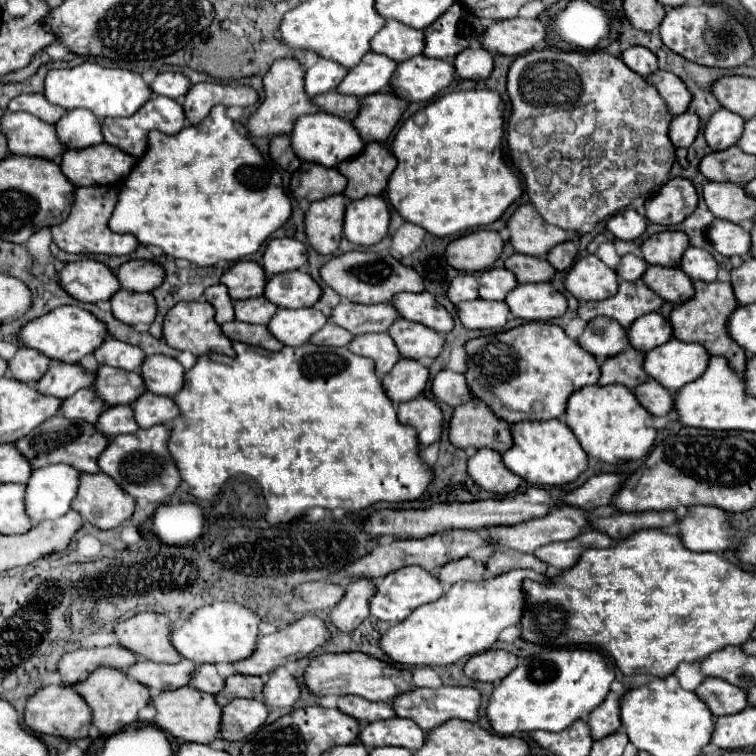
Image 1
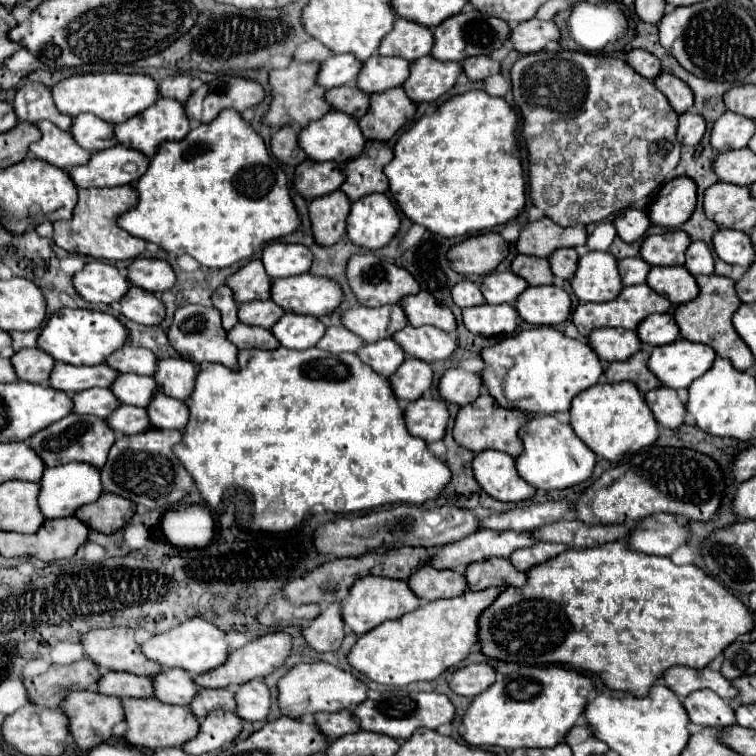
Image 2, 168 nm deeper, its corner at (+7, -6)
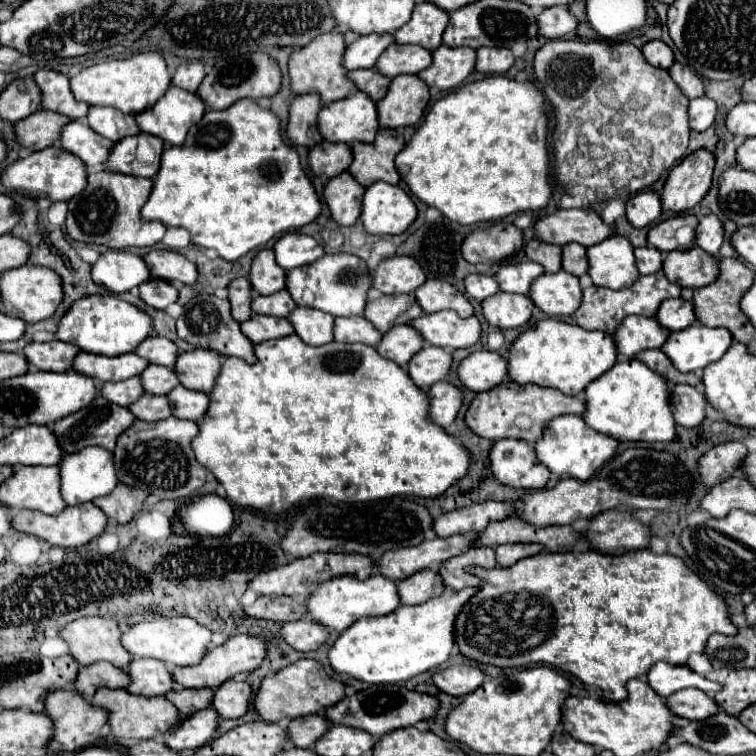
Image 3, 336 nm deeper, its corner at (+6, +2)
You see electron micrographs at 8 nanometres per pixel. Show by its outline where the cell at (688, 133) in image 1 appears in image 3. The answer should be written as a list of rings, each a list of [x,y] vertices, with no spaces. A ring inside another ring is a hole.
[[[706,96],[694,98],[694,100],[690,100],[688,112],[690,112],[690,128],[702,132],[702,130],[710,128],[716,118],[716,102]]]

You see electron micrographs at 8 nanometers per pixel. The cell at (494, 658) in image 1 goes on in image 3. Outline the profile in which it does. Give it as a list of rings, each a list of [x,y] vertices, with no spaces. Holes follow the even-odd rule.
[[[460,664],[460,666],[450,666],[432,676],[434,686],[450,696],[464,696],[476,690],[484,682],[484,672],[476,666]]]

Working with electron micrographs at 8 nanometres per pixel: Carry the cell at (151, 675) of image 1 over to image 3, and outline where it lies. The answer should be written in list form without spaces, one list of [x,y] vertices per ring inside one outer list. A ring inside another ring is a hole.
[[[96,662],[90,666],[80,666],[78,678],[74,678],[74,688],[90,700],[98,688],[126,688],[128,676],[124,670],[110,666],[108,662]]]

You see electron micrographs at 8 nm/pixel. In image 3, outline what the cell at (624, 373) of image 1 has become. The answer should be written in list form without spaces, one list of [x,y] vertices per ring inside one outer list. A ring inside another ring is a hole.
[[[644,350],[644,352],[640,352],[636,358],[642,360],[646,366],[650,366],[652,370],[664,374],[664,376],[666,376],[670,382],[674,382],[674,384],[690,384],[690,386],[694,386],[694,388],[702,386],[702,380],[698,378],[698,374],[694,374],[694,372],[690,372],[690,374],[678,372],[678,370],[674,368],[674,364],[672,364],[670,360],[666,360],[666,354],[664,354],[662,350]]]

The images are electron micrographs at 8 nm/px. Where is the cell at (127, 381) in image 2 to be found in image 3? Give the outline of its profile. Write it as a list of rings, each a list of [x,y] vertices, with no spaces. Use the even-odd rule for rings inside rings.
[[[150,364],[144,372],[142,372],[142,384],[144,390],[150,394],[168,394],[172,388],[176,388],[178,376],[174,372],[174,368],[166,368],[166,366],[154,366]]]

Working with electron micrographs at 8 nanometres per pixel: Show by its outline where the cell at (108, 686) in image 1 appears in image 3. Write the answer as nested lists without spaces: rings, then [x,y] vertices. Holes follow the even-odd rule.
[[[66,688],[66,690],[54,690],[46,696],[46,710],[48,718],[54,722],[54,740],[62,746],[62,750],[66,752],[78,752],[86,746],[92,746],[98,740],[98,732],[100,728],[106,724],[108,720],[108,712],[104,708],[98,706],[90,706],[84,696],[74,690],[74,688]]]

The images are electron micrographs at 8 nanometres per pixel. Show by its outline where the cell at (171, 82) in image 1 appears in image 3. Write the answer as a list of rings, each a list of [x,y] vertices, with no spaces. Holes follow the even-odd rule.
[[[190,62],[190,64],[182,64],[174,78],[172,78],[172,84],[178,86],[178,88],[184,88],[188,92],[196,92],[200,82],[204,80],[206,72],[204,72],[204,66],[200,62]]]

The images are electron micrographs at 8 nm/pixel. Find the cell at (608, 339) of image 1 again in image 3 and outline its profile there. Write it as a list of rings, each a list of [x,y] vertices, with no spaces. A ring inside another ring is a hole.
[[[630,316],[618,326],[614,340],[620,354],[634,358],[642,350],[662,348],[668,336],[670,332],[654,316]]]

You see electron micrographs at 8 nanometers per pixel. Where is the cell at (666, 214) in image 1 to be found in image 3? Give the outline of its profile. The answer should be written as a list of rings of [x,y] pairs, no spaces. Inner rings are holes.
[[[696,150],[676,164],[662,190],[662,208],[672,212],[686,212],[694,208],[710,190],[716,158],[710,150]]]

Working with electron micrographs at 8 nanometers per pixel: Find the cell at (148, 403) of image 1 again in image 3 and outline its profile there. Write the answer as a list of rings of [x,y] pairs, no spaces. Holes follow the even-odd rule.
[[[178,386],[170,392],[168,396],[174,404],[174,416],[184,418],[184,420],[202,420],[208,404],[210,404],[210,396],[204,392],[196,392],[196,390],[188,390],[184,386]]]

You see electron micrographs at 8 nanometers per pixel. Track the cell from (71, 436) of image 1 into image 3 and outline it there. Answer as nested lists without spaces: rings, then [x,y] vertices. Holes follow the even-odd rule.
[[[98,396],[98,398],[92,400],[90,406],[78,410],[76,414],[70,414],[70,416],[58,420],[58,422],[54,424],[54,432],[56,432],[58,436],[62,436],[62,448],[64,448],[68,454],[78,452],[78,450],[82,450],[82,448],[86,448],[86,446],[102,446],[102,448],[106,448],[106,450],[114,450],[118,436],[120,436],[124,430],[128,430],[128,428],[134,424],[134,420],[136,420],[136,418],[134,418],[134,414],[130,414],[128,408],[118,406],[118,404],[108,402],[106,398]]]

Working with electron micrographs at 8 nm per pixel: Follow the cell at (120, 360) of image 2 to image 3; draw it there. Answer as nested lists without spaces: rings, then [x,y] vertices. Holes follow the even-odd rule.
[[[150,336],[148,340],[142,342],[142,346],[138,346],[134,350],[136,354],[148,358],[152,364],[162,364],[162,366],[168,366],[172,368],[174,362],[178,360],[178,354],[180,354],[180,348],[168,340],[168,338],[160,338],[160,336]]]

